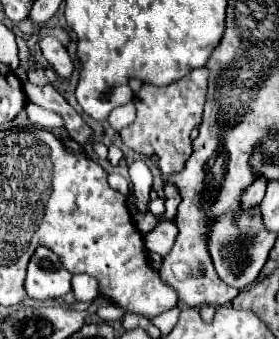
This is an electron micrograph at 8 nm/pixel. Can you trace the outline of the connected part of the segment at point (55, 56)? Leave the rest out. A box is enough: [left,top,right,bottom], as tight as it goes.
[38,36,75,79]

